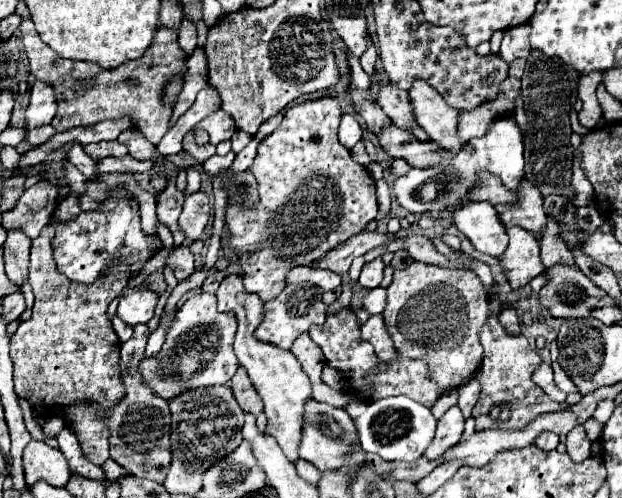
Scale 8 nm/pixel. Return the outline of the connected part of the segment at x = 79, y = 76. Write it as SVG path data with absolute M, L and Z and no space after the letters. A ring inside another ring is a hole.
M22 18L18 26L20 40L24 44L24 50L30 60L30 74L36 80L42 80L50 84L56 92L56 104L58 112L52 120L52 126L58 132L72 130L76 126L92 126L104 120L120 120L124 116L132 116L134 128L144 134L146 140L150 140L154 146L162 140L162 136L170 130L170 118L172 110L176 106L176 98L166 102L166 86L172 76L186 76L186 60L188 54L178 44L178 34L172 28L160 26L156 32L148 52L140 60L126 62L114 70L104 70L98 64L92 62L80 62L80 60L66 60L60 58L50 46L46 46L32 20Z

